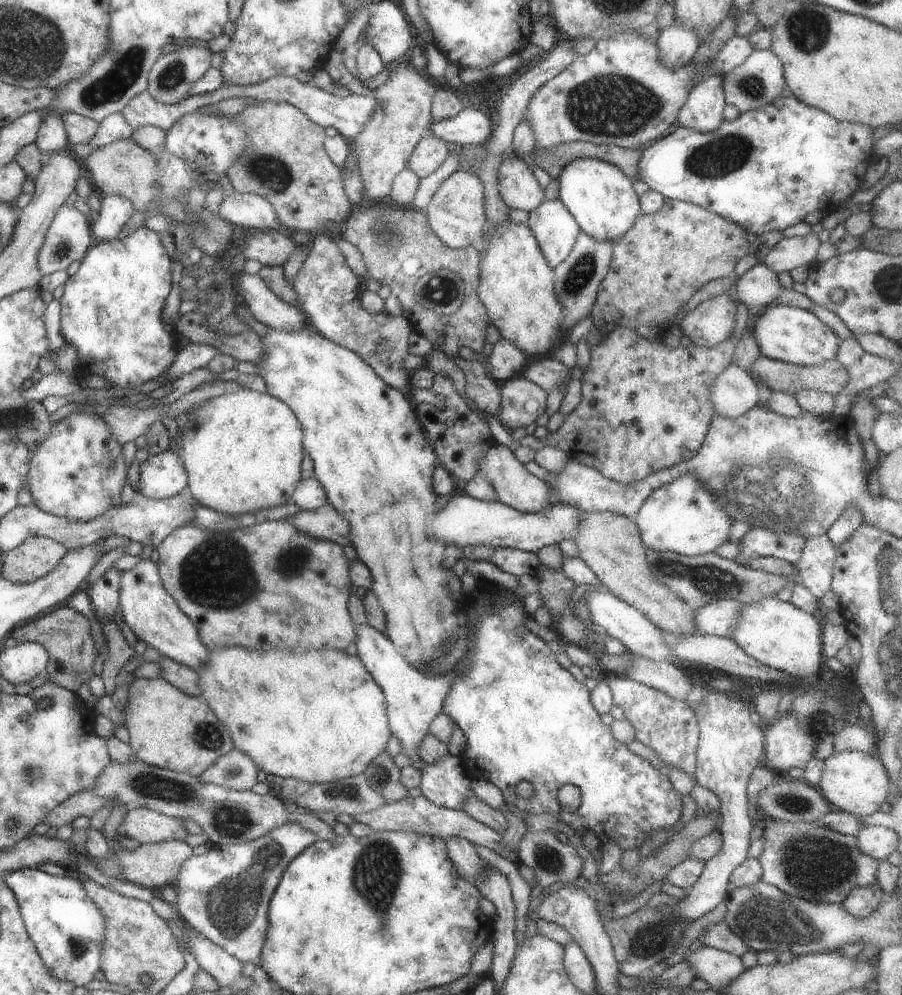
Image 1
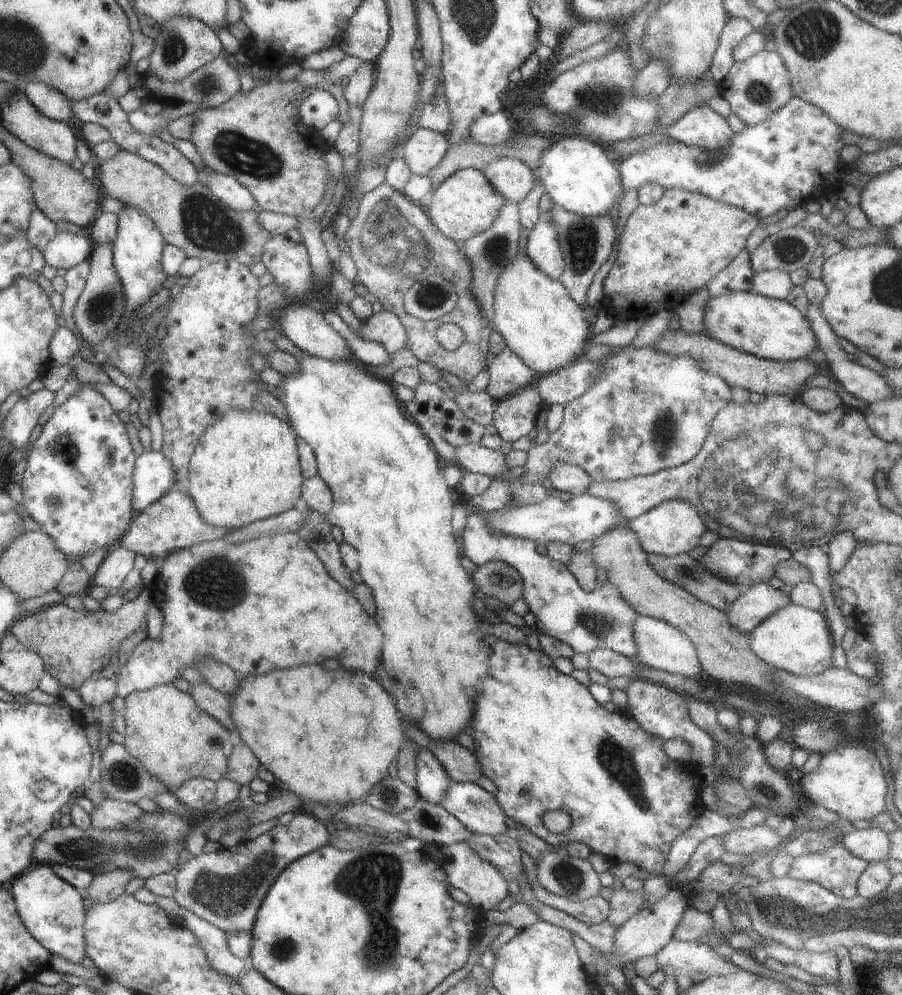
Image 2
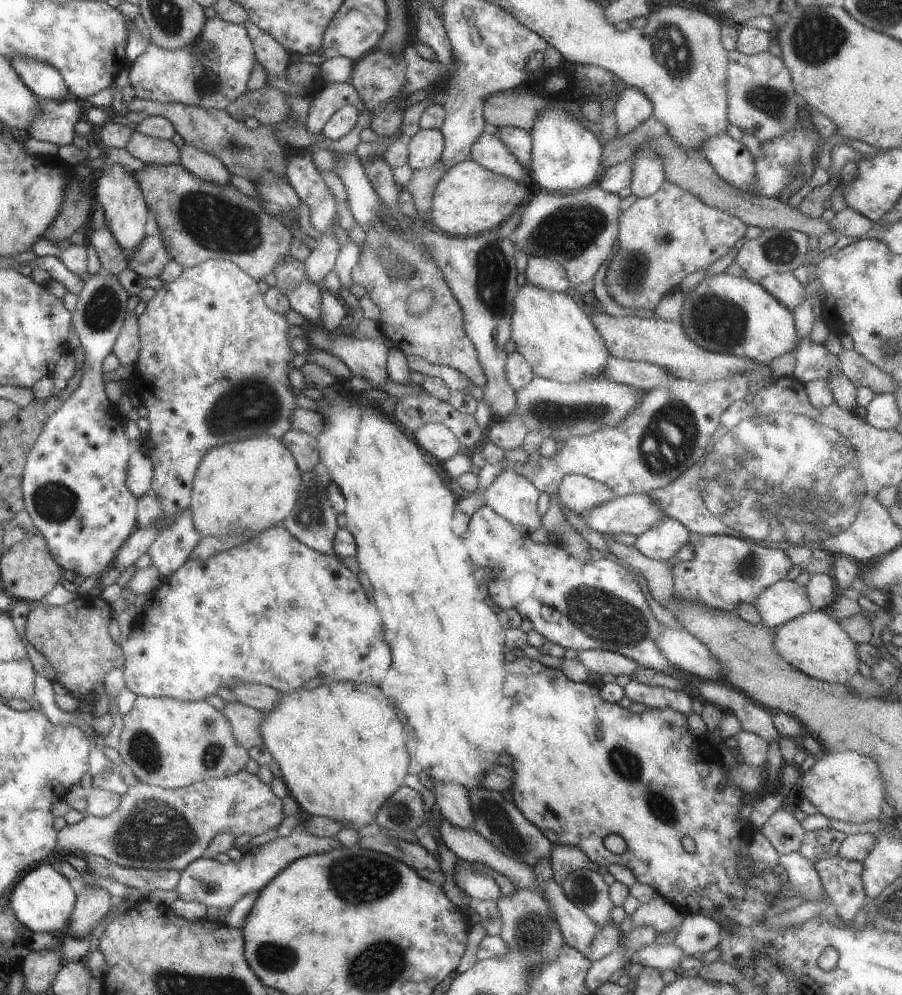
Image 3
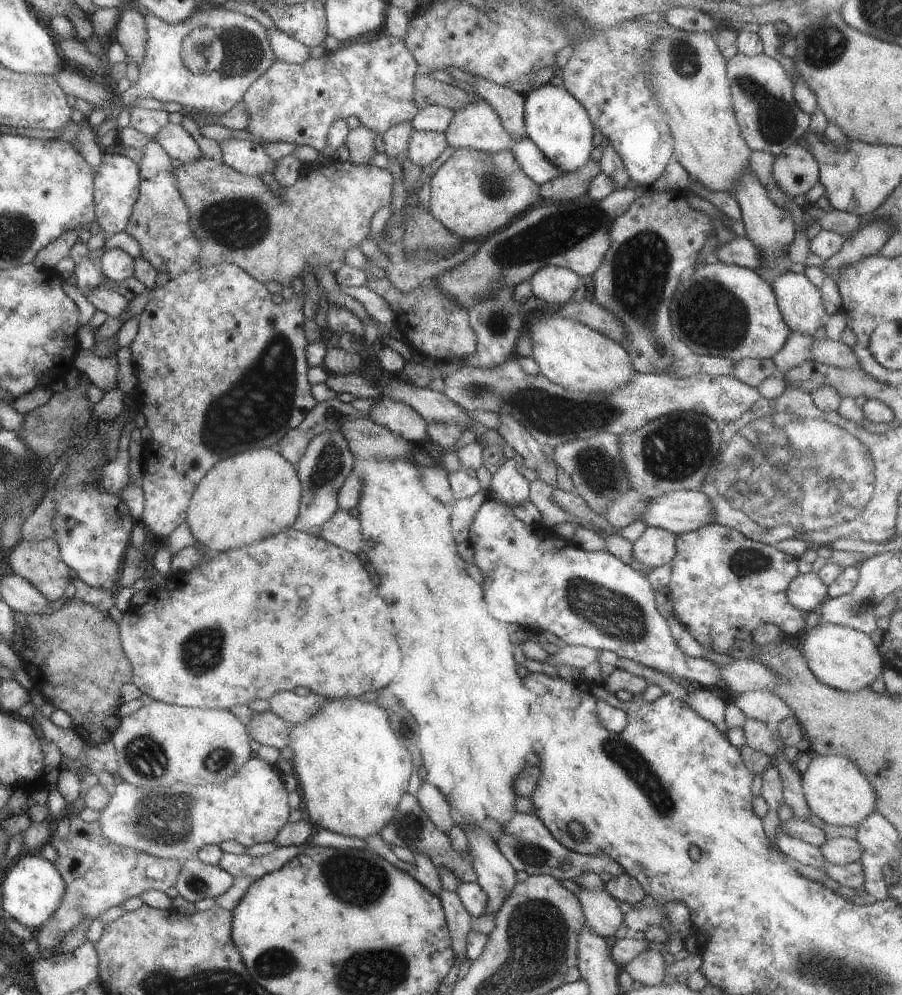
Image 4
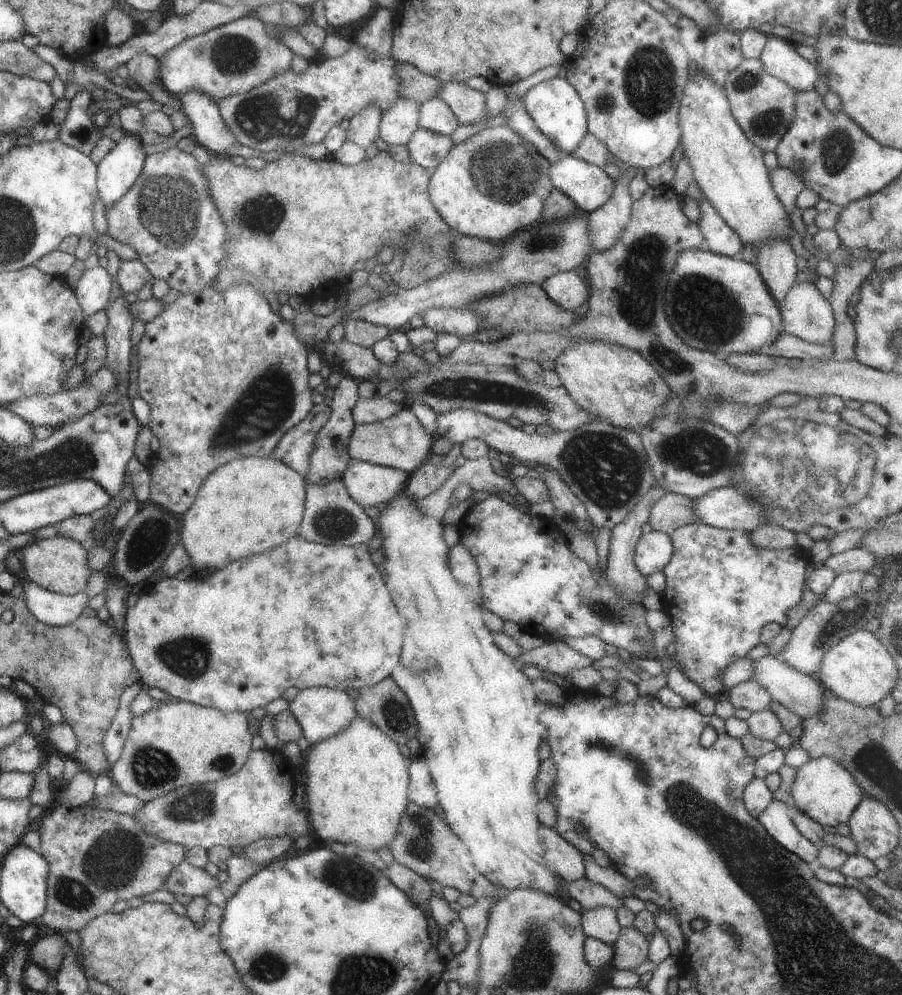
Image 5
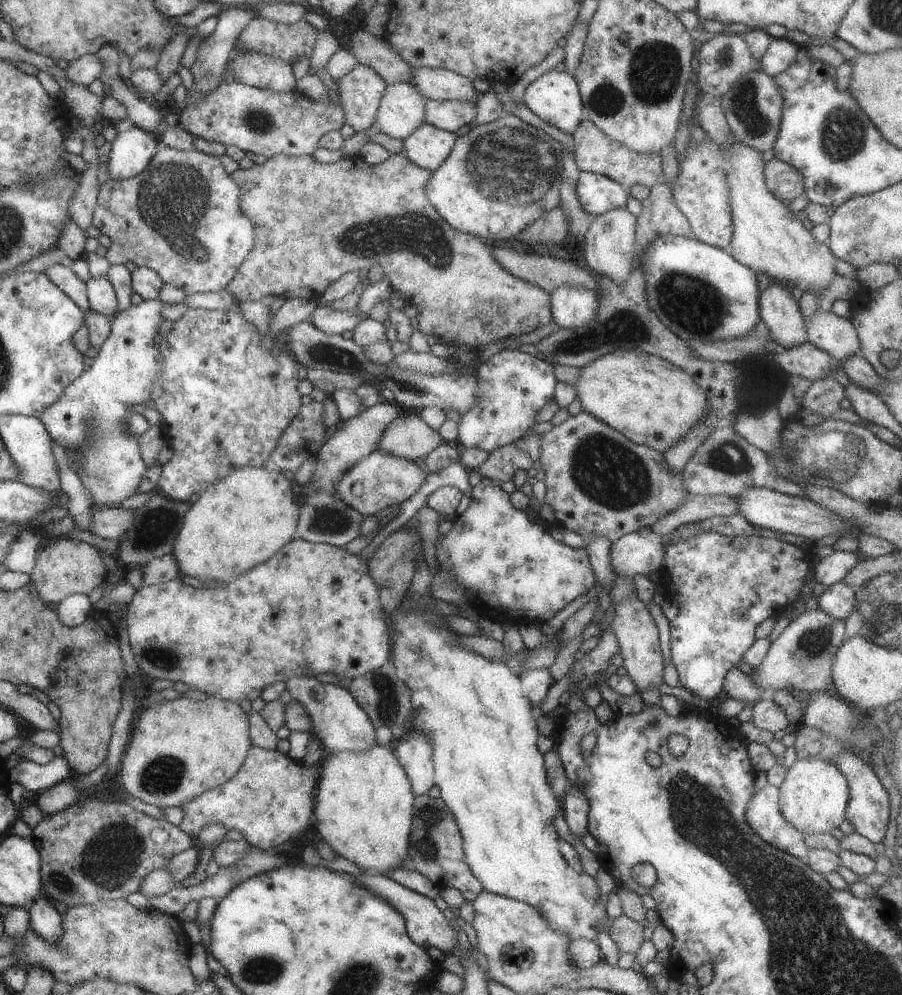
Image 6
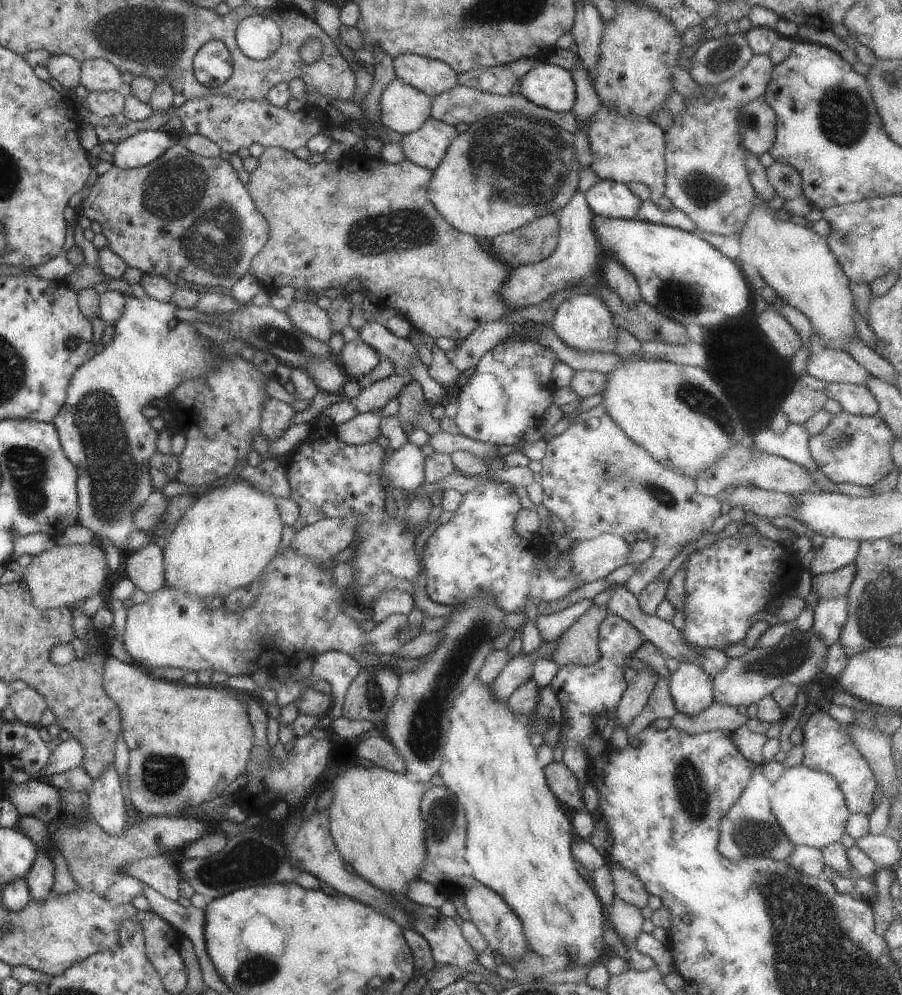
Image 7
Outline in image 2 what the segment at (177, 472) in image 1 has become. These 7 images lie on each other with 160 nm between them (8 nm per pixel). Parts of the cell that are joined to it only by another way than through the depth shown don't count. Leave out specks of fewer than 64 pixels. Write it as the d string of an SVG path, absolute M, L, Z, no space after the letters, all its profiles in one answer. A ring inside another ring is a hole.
M151 450L137 456L131 478L131 508L144 510L173 489L175 478L171 462L165 454Z

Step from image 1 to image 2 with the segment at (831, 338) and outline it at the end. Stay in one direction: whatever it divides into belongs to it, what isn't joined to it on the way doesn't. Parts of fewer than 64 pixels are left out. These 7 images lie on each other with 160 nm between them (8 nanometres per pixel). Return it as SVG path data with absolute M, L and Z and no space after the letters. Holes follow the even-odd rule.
M749 291L710 296L703 308L701 327L710 339L723 345L777 361L805 359L818 345L808 320L793 304L786 299L765 298Z

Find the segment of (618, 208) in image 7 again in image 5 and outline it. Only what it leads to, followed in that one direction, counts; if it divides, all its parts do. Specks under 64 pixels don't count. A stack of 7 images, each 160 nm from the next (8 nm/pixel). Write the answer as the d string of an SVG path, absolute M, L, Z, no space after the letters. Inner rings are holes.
M564 155L559 160L547 160L547 178L553 188L568 196L576 207L591 213L611 197L613 181L601 167Z

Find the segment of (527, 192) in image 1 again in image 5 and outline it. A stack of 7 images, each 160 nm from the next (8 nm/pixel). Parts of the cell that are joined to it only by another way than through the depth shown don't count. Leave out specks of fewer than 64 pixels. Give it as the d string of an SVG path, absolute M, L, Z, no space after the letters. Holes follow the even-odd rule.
M464 83L439 84L437 97L453 112L457 124L474 125L487 121L484 94L467 87Z

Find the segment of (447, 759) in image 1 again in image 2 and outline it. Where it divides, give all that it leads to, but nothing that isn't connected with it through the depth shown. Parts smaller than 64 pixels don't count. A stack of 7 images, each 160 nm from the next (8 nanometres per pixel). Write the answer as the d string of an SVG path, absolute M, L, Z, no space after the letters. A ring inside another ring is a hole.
M450 781L439 806L473 833L507 835L512 826L495 798L475 783Z

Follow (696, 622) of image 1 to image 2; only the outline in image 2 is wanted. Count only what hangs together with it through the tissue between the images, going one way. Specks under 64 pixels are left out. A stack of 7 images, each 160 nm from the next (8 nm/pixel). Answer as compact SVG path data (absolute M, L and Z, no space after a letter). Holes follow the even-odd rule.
M767 582L751 586L746 592L723 608L723 614L731 628L735 628L741 634L747 634L769 614L790 604L789 596L781 590L772 588Z

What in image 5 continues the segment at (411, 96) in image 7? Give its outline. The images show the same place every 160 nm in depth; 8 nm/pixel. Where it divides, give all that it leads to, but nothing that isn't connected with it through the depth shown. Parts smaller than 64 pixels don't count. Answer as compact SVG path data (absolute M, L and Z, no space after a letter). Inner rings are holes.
M395 98L393 106L387 106L387 110L380 114L379 138L389 146L406 145L418 129L419 108L411 100Z

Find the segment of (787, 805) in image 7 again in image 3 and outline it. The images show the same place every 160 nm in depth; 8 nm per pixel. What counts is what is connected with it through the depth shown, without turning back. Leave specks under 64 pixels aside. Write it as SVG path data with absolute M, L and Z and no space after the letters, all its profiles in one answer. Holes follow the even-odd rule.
M851 750L821 751L806 772L800 772L798 793L811 803L816 812L829 820L866 823L877 820L884 804L884 783L877 772L875 760Z

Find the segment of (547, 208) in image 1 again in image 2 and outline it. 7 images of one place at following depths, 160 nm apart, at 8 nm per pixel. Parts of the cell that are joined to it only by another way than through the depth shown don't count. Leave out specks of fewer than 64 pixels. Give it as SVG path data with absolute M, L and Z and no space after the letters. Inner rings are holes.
M539 212L536 222L528 233L525 253L531 260L531 264L537 266L539 272L553 279L558 279L561 275L564 263L559 240L557 240L555 222L549 212Z

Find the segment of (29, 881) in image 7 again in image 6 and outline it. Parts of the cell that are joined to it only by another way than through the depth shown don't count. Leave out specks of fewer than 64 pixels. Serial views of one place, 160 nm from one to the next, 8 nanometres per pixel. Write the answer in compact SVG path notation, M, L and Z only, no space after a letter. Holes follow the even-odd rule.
M40 890L28 908L28 927L40 937L49 941L56 941L60 933L61 915L53 907L53 900L45 896Z

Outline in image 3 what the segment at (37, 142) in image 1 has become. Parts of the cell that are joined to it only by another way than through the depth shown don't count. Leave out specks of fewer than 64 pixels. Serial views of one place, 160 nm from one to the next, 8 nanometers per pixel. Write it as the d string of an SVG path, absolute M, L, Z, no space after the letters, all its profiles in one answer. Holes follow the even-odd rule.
M25 57L11 58L8 62L35 99L41 98L41 100L51 100L51 102L67 100L69 96L67 88L53 66L27 60Z

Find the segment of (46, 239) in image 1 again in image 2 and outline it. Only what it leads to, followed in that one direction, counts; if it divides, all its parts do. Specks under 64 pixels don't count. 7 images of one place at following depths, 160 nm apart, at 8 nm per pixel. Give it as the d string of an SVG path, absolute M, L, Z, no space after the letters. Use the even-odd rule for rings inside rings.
M58 227L54 237L41 252L44 264L67 271L90 256L89 240L77 231Z

